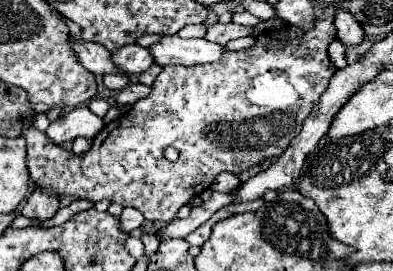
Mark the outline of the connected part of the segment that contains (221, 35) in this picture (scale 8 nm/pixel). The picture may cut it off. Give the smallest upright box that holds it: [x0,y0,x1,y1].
[204,22,256,46]

